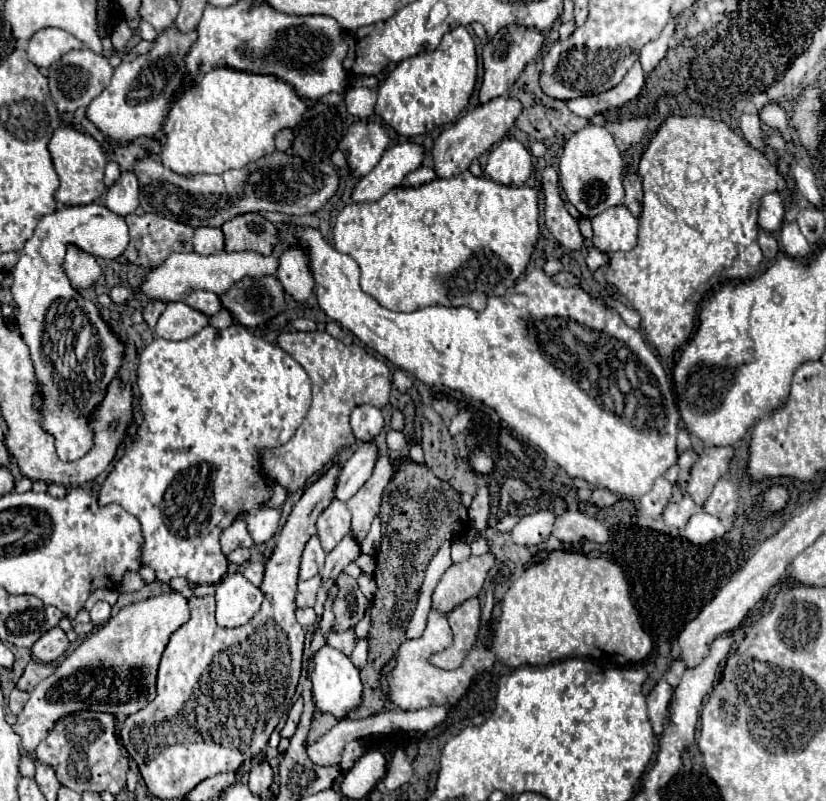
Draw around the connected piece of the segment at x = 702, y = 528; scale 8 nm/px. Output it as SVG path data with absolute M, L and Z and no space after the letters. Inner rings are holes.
M697 512L691 516L685 528L685 538L697 546L709 544L717 538L721 538L727 532L727 528L721 524L719 518L707 514L707 512Z

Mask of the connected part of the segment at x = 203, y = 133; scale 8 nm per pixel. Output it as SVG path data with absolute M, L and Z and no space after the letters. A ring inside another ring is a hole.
M215 66L171 108L161 140L161 162L179 174L223 174L229 168L243 168L245 164L275 152L275 136L281 130L295 128L307 110L307 102L275 74L253 74L229 66Z

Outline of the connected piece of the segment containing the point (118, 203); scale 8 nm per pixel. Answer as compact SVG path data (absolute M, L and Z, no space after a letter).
M123 170L119 180L115 180L107 188L107 192L103 196L103 206L119 216L131 214L139 206L139 180L137 180L137 176L129 170Z

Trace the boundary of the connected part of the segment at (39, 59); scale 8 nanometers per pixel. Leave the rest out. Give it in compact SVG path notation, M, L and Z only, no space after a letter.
M43 28L29 40L27 56L35 66L49 68L51 64L59 62L59 58L69 50L81 50L81 48L85 48L85 44L77 40L73 34L61 28Z

